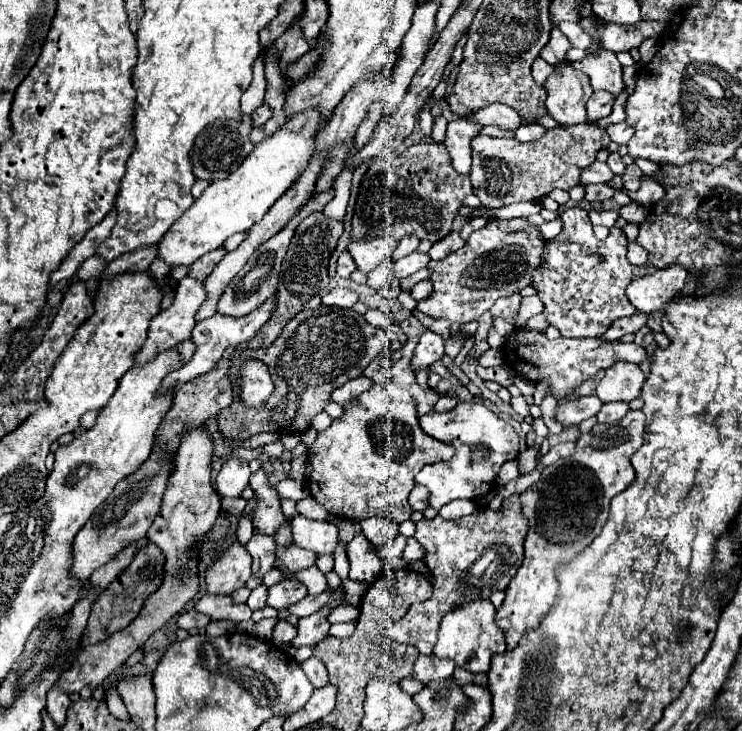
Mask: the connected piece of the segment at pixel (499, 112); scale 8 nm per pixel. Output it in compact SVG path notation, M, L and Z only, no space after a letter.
M503 103L489 105L477 113L467 115L465 119L471 123L479 123L479 125L495 125L495 127L505 129L505 131L515 131L523 123L521 117L511 107L507 107Z

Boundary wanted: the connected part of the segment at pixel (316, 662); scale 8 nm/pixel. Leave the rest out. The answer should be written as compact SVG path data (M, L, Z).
M317 657L307 659L307 661L301 663L301 669L305 671L307 679L309 679L315 687L323 687L323 685L329 683L329 679L327 679L327 669L325 669L325 665L321 663L321 659L317 659Z

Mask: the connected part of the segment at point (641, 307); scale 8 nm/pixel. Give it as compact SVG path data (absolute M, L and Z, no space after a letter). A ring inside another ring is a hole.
M671 265L667 269L655 271L641 279L635 279L627 287L627 299L637 309L637 313L653 315L671 303L685 287L687 271L681 265Z

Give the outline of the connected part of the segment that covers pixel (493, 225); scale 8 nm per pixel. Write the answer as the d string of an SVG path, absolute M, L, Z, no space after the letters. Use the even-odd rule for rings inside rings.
M527 217L509 221L493 219L483 229L473 231L459 251L427 265L431 269L429 279L433 281L433 293L419 301L417 309L429 317L449 319L457 325L477 321L499 297L519 293L523 287L531 285L533 271L543 261L545 249L547 239Z

